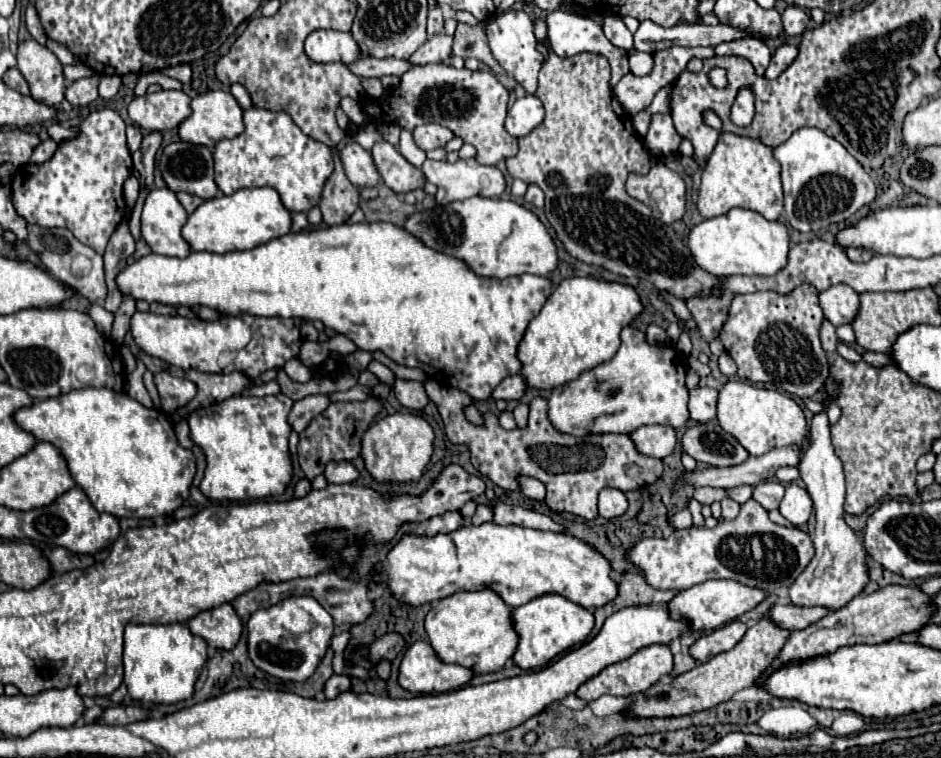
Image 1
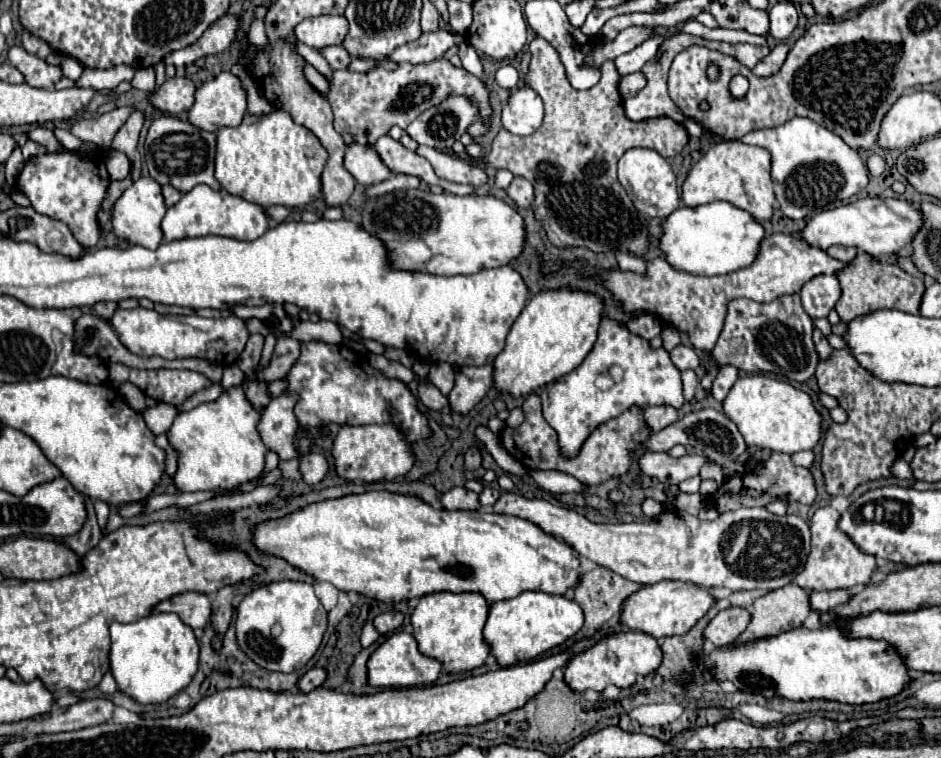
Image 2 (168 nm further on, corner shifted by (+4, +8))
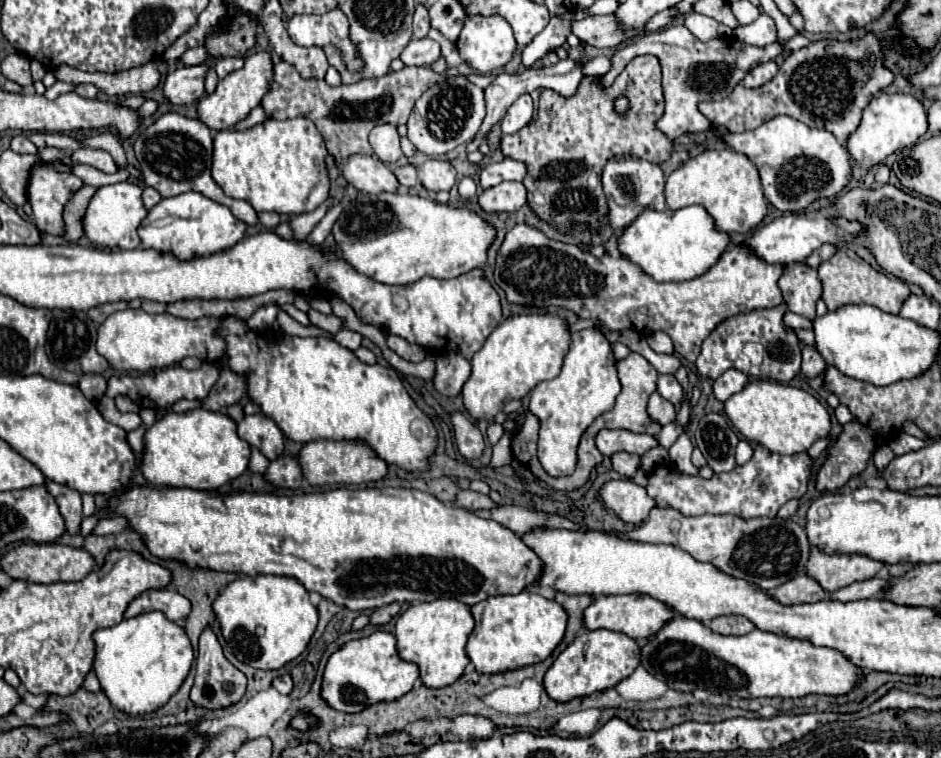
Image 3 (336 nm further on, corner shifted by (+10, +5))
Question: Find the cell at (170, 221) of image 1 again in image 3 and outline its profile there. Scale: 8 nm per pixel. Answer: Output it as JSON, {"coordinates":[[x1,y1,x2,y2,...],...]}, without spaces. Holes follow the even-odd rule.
{"coordinates":[[120,182,120,184,110,184,110,186,100,186,96,194,90,198,86,214,82,218,82,228,84,236,96,244,98,248,138,248,140,246,140,236,138,236,138,226,146,216,146,208,142,204,142,186,132,184,132,182]]}

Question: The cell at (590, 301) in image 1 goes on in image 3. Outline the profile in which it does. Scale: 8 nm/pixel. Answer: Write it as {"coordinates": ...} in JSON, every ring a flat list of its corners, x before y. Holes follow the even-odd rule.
{"coordinates":[[524,314,504,320,470,360,472,372,462,388,464,408,472,418,492,422,510,400,524,398,536,384,556,378,568,346,568,324,554,314]]}

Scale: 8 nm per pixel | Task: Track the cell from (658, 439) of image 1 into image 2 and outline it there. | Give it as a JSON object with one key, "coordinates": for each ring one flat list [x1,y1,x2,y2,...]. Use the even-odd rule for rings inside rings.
{"coordinates":[[668,405,644,409,644,421,650,427,650,431,662,431,664,427,672,425,676,419,678,419,678,411]]}

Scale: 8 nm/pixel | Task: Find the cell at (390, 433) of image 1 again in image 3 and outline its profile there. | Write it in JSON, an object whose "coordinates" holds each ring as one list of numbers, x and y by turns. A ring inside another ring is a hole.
{"coordinates":[[318,440,308,442,296,454,298,464,302,466,302,476,312,486,330,486,330,484,366,484,380,480,388,464,380,460,366,444,362,442,332,442,332,440]]}

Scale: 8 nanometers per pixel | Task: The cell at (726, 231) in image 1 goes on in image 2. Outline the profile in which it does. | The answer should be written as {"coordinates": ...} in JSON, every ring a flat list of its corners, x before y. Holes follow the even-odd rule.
{"coordinates":[[712,201,700,207,678,207,666,217,660,247,674,269,694,275,722,275,748,267,760,251,766,233,760,221,752,219,748,211,734,207,728,201]]}

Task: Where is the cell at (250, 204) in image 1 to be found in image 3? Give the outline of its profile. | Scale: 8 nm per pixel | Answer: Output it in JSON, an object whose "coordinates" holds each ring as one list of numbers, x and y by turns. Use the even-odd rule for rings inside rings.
{"coordinates":[[186,192,172,198,162,198,158,206,148,210,148,216,138,226,142,248,152,248,160,254,172,254,178,260,190,260,194,256,210,256,238,244,246,234,246,224,240,222,230,208,198,194]]}

